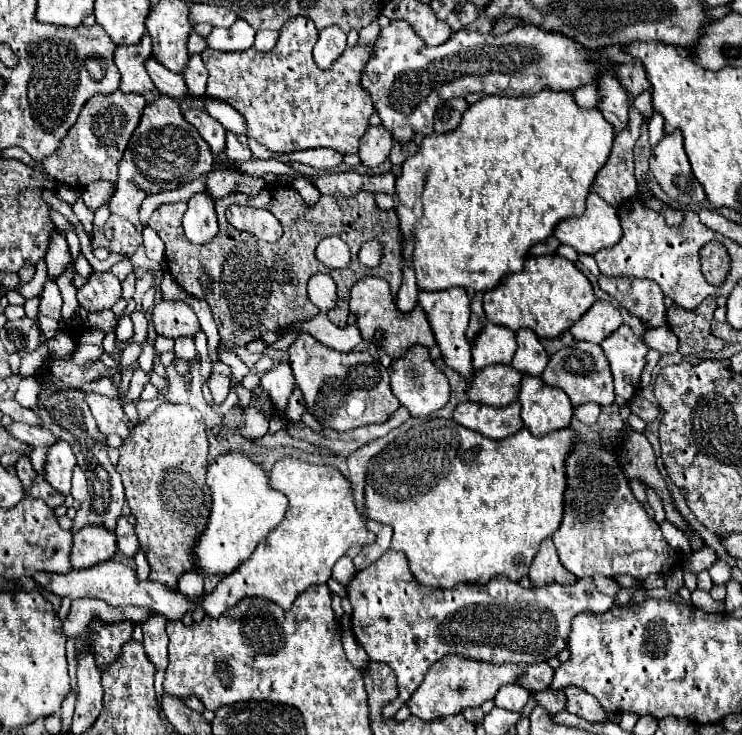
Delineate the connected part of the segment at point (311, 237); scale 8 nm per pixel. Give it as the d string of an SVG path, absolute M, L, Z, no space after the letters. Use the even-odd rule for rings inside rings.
M288 185L266 189L264 193L256 197L248 197L244 193L232 193L216 201L220 231L208 245L192 245L184 237L182 218L186 208L187 204L184 201L160 205L152 213L148 227L152 227L160 235L160 239L166 243L166 265L174 281L192 297L200 297L210 305L212 317L218 325L220 343L228 349L246 347L250 341L260 339L262 333L266 331L276 331L276 329L288 327L290 323L308 321L314 315L318 315L318 307L310 303L308 293L306 293L306 283L310 275L316 275L316 273L330 273L336 283L338 301L336 301L336 307L328 311L328 317L332 323L340 327L344 327L348 319L350 289L364 275L386 279L392 289L392 296L396 299L396 293L402 283L398 217L394 209L390 211L380 209L374 201L374 193L360 191L352 197L320 195L314 207L306 207L304 199ZM232 203L268 209L274 215L278 215L278 221L282 223L282 229L284 229L282 239L276 241L274 245L260 245L260 241L256 241L254 235L234 229L224 217L226 209ZM328 235L338 235L340 239L348 243L352 251L350 267L328 269L316 259L314 249ZM370 239L376 239L382 245L382 261L378 267L366 267L358 261L360 247ZM202 273L208 273L214 279L214 285L208 291L198 281Z

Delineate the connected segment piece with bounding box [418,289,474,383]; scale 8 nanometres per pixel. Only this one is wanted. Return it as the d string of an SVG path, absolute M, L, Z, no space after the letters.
M446 289L446 291L436 291L436 293L420 291L418 305L424 309L424 313L428 317L428 323L434 331L434 337L440 347L444 363L448 367L456 369L466 379L466 383L470 383L474 377L474 367L472 367L470 343L466 339L466 327L470 321L470 299L468 299L466 291L464 289Z

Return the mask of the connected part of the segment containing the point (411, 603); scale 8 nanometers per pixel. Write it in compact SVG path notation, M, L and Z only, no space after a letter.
M386 551L376 563L358 571L348 583L348 599L352 603L352 631L356 641L360 641L370 661L390 665L398 679L398 697L382 707L382 715L386 719L394 717L394 713L418 689L430 665L440 661L444 655L460 655L488 663L542 663L566 649L570 621L578 613L604 613L614 607L614 599L600 593L592 577L578 579L574 585L550 583L530 589L508 581L508 577L494 577L484 587L458 585L454 589L440 589L416 585L406 557L396 551Z

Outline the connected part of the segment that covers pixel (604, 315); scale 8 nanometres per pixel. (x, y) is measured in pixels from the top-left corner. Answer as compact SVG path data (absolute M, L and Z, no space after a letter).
M596 301L572 327L570 333L578 341L602 343L622 325L620 309L610 301Z

